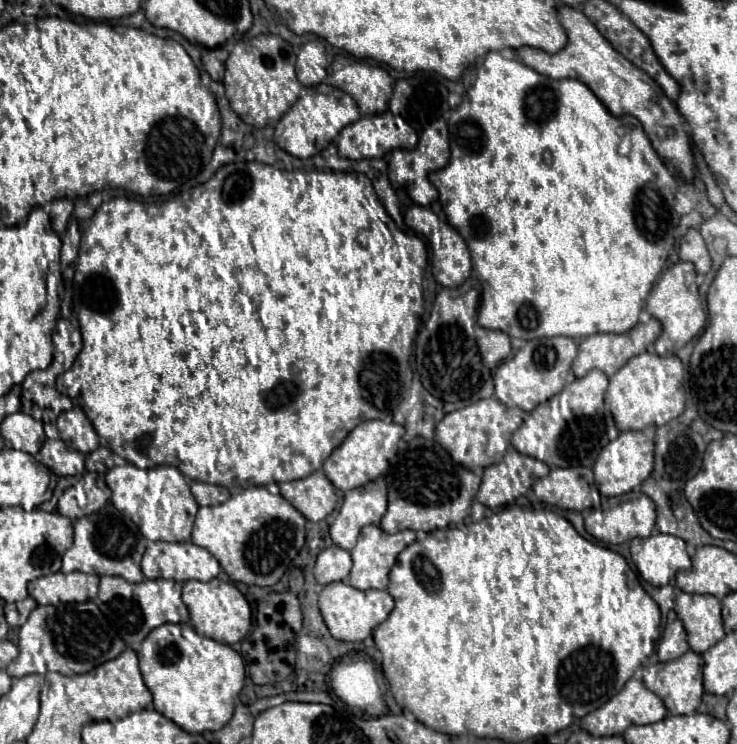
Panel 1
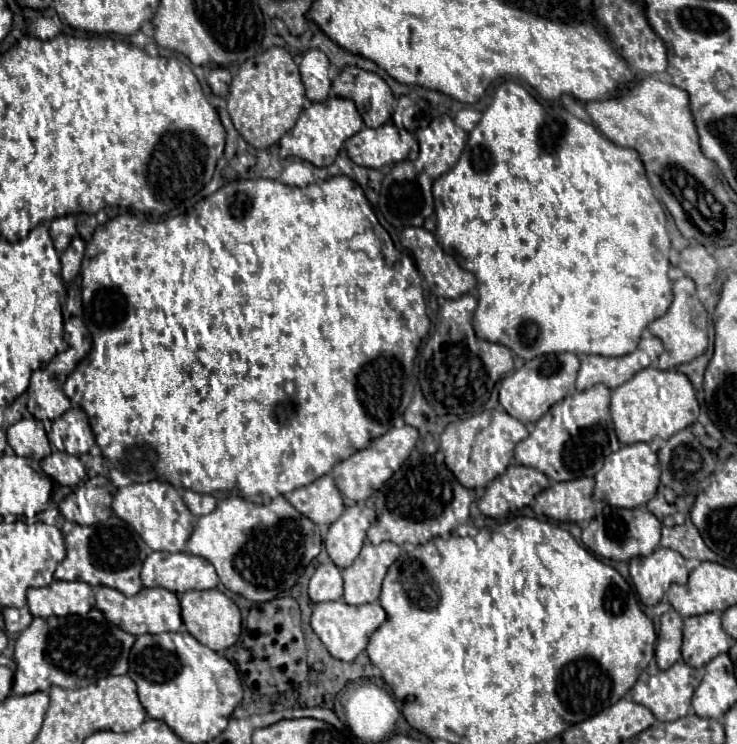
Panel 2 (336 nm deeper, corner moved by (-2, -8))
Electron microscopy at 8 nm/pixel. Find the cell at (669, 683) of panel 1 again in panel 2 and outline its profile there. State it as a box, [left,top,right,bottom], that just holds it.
[631,660,701,722]

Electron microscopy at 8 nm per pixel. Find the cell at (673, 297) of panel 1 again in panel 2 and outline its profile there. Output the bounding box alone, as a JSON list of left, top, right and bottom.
[649,278,707,369]

